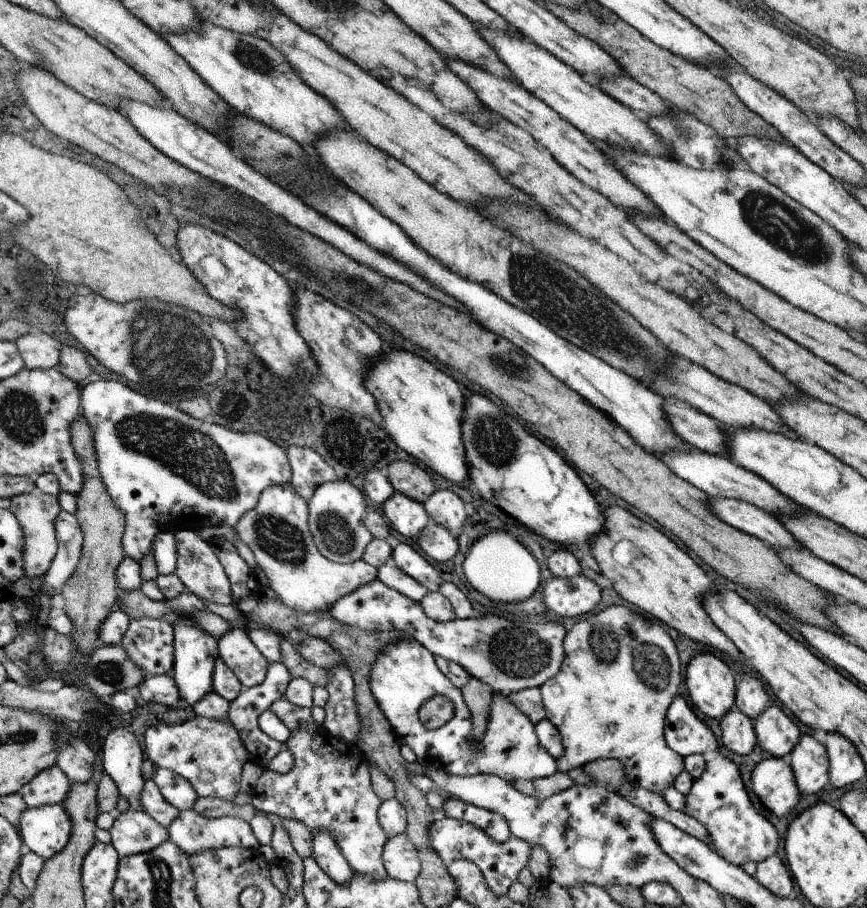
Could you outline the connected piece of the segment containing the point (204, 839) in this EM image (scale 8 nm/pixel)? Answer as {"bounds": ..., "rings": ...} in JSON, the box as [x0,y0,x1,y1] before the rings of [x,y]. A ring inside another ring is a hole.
{"bounds":[167,809,259,856],"rings":[[[194,809],[180,811],[180,816],[167,828],[169,840],[175,842],[187,856],[199,851],[221,847],[241,847],[259,849],[259,843],[252,833],[250,824],[232,816],[210,819],[198,814]]]}

